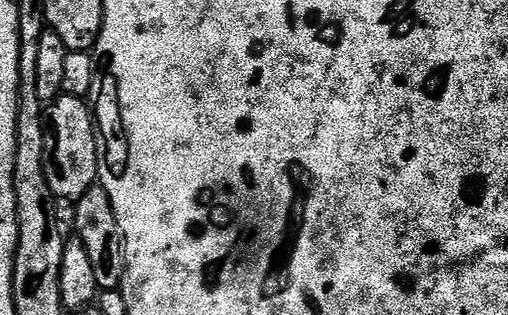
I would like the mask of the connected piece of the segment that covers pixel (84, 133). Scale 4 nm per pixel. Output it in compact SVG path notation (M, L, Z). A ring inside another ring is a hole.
M63 93L54 101L47 103L44 112L44 131L46 132L46 180L50 180L50 188L57 199L75 200L81 198L98 178L98 163L96 161L96 123L89 103L83 98L75 98Z

